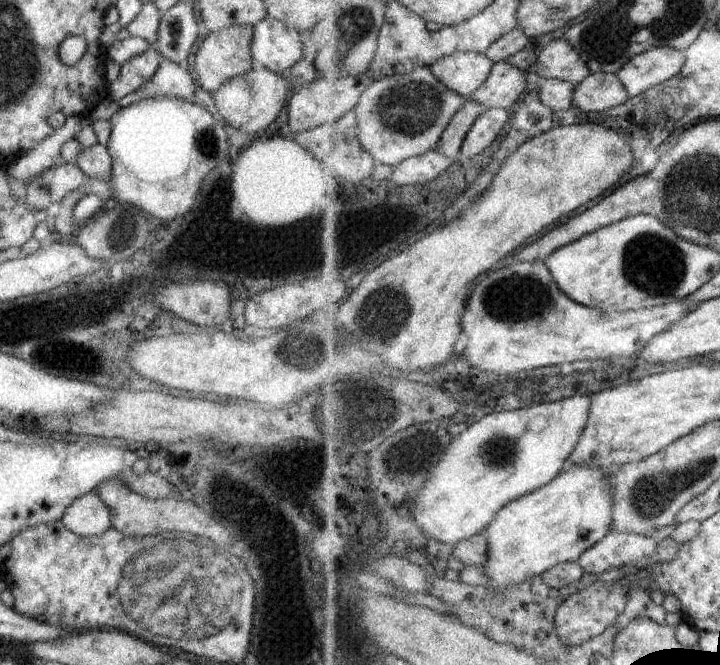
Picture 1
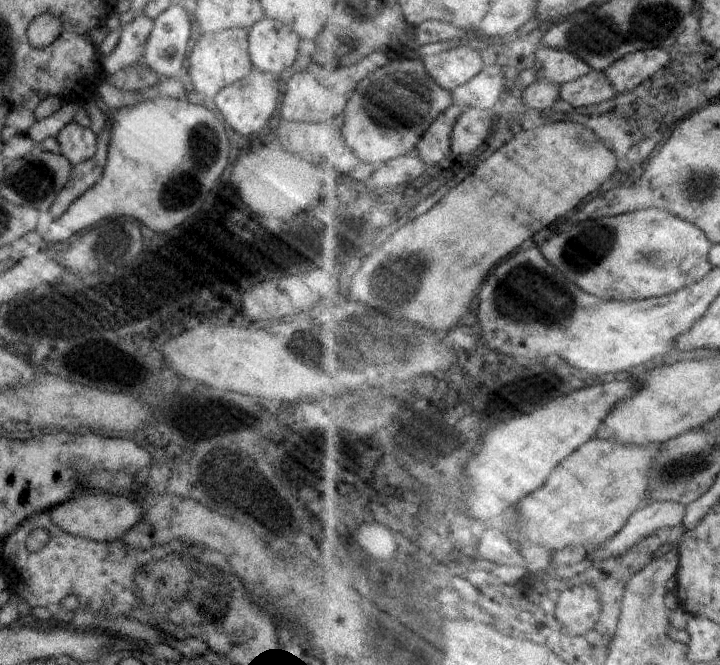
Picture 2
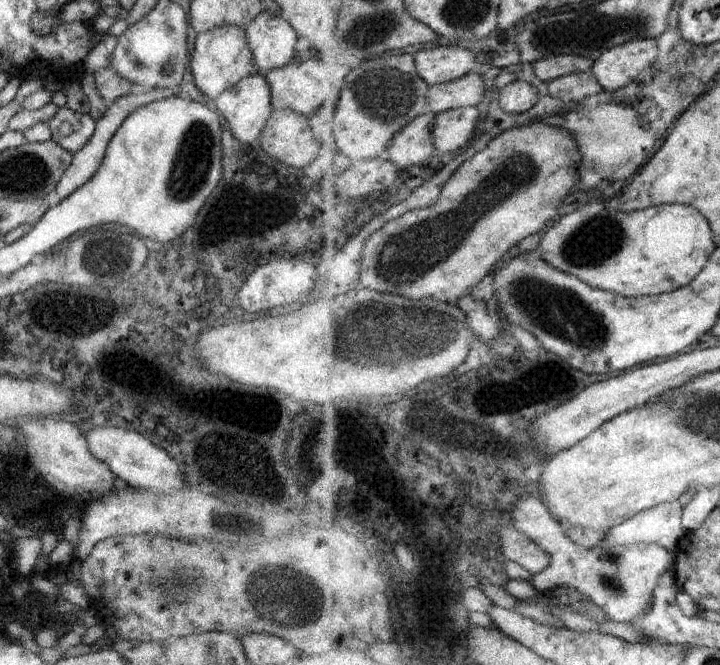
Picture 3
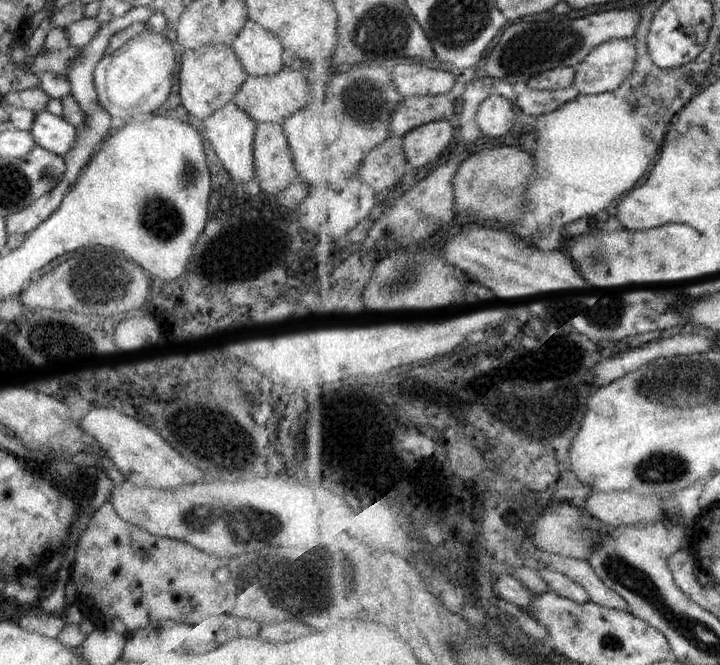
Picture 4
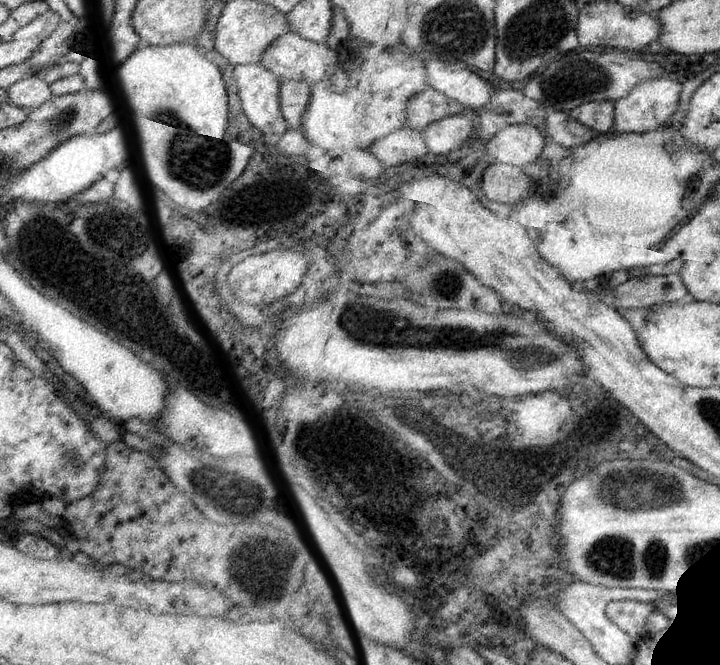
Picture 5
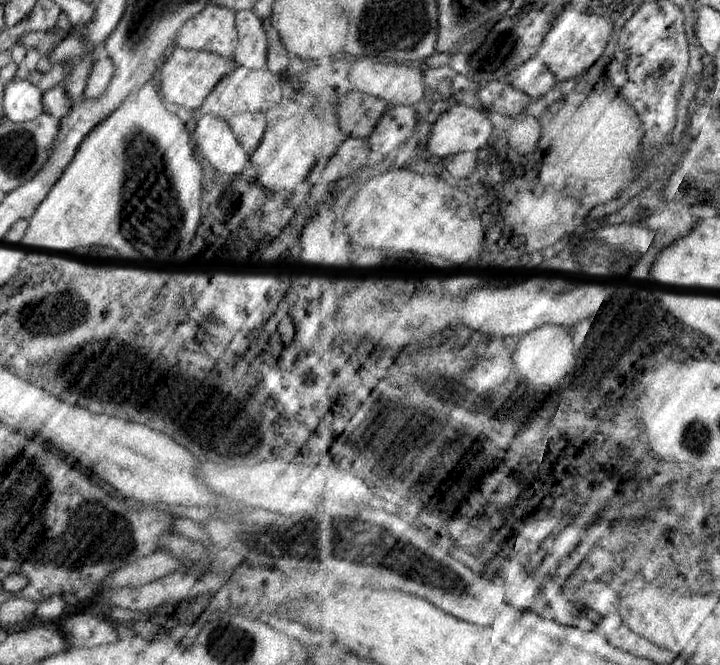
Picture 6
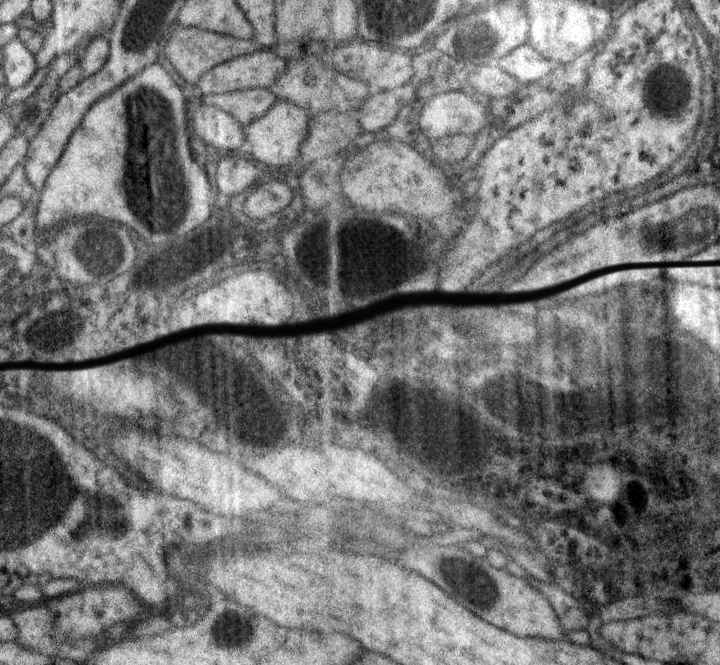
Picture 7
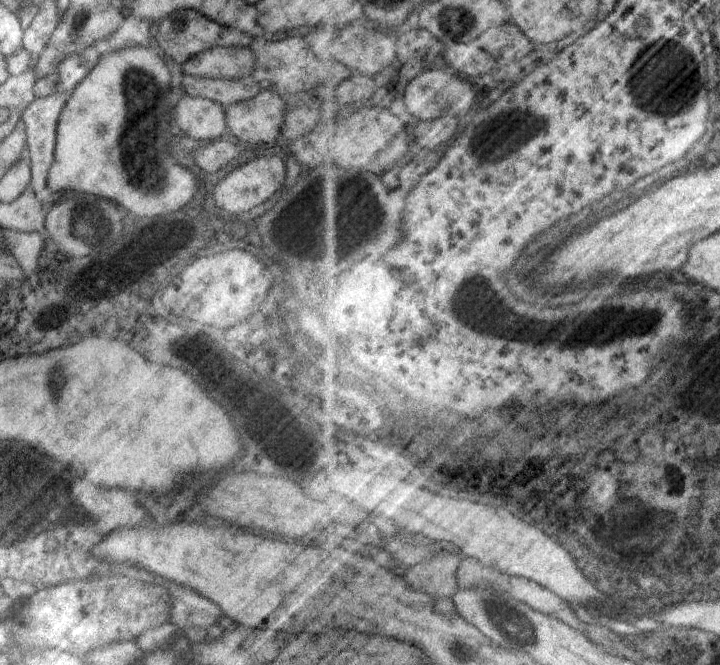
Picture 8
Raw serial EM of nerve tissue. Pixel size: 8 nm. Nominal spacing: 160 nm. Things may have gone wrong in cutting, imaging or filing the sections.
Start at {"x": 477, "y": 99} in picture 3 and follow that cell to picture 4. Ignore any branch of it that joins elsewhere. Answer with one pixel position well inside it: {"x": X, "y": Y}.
{"x": 415, "y": 111}

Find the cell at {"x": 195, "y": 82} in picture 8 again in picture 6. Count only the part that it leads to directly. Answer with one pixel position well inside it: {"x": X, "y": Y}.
{"x": 249, "y": 128}

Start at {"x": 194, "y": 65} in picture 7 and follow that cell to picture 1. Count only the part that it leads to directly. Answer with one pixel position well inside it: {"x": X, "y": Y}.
{"x": 225, "y": 54}

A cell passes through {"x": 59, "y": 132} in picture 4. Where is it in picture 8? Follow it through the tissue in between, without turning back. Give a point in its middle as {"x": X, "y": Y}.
{"x": 7, "y": 36}

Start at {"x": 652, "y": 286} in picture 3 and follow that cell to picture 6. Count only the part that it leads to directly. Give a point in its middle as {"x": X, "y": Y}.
{"x": 718, "y": 259}

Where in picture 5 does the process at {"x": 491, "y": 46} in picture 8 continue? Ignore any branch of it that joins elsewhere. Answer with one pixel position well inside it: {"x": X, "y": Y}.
{"x": 601, "y": 115}

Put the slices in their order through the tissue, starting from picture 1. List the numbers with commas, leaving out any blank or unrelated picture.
1, 2, 3, 4, 5, 6, 7, 8

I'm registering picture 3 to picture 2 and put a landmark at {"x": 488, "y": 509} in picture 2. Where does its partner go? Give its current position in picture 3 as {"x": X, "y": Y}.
{"x": 488, "y": 509}

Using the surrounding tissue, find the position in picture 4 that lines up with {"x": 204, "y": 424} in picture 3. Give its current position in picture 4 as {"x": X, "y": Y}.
{"x": 190, "y": 414}

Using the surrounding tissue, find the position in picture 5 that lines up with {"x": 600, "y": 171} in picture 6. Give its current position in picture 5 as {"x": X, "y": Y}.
{"x": 626, "y": 213}

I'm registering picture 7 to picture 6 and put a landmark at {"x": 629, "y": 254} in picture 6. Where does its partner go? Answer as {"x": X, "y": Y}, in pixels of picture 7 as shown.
{"x": 638, "y": 232}

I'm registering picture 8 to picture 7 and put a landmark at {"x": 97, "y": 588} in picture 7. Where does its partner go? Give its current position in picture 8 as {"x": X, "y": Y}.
{"x": 98, "y": 594}

